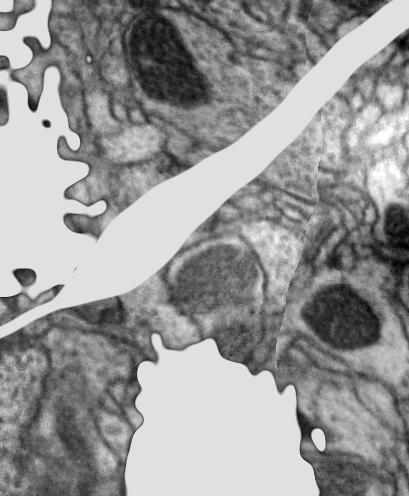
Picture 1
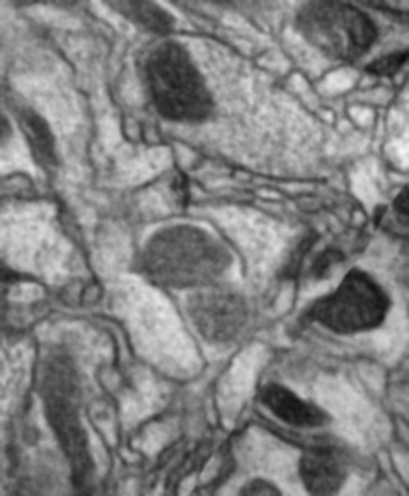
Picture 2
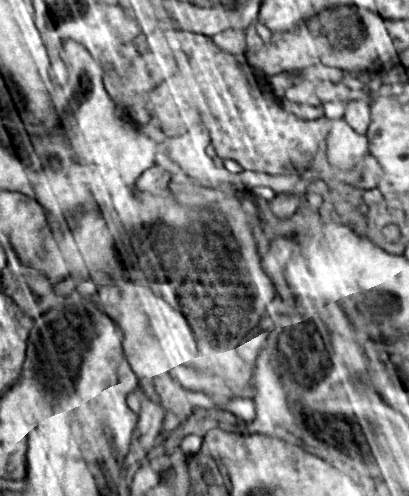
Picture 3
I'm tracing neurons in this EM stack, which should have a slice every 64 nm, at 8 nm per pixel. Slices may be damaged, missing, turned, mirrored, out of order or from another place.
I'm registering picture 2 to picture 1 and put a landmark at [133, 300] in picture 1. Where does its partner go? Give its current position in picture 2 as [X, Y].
[107, 270]

